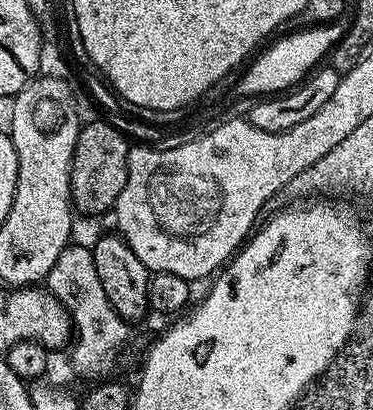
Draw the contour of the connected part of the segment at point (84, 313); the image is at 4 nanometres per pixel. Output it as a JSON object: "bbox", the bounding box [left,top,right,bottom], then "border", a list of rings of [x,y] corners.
{"bbox":[47,244,130,374],"border":[[[70,244],[55,260],[47,279],[49,293],[58,295],[62,304],[69,307],[69,317],[73,320],[75,337],[71,342],[73,350],[73,370],[77,374],[95,374],[110,366],[117,356],[117,349],[129,338],[130,323],[124,322],[107,300],[103,284],[95,272],[93,252],[88,245]]]}

